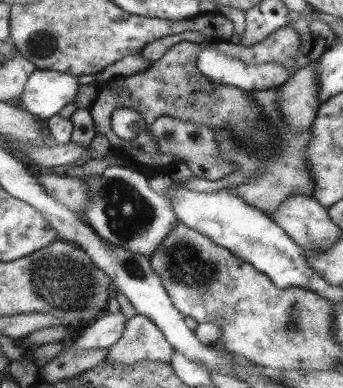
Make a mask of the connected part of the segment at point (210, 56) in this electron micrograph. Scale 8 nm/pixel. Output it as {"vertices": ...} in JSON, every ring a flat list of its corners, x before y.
{"vertices":[[203,45,199,69,217,85,232,85,247,92,265,91,287,83,289,71,277,63,247,65,245,61,217,52,213,45]]}

